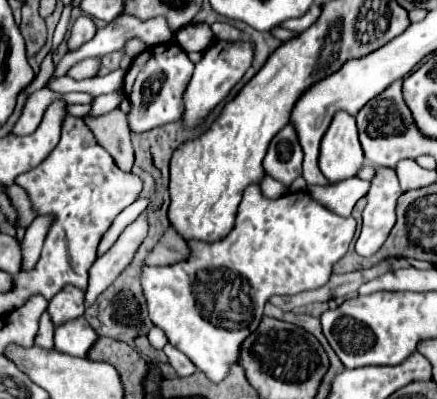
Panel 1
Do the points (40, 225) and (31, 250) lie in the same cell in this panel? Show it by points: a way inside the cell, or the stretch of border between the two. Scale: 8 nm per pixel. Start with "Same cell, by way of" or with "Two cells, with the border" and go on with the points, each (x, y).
Same cell, by way of (31, 238)

